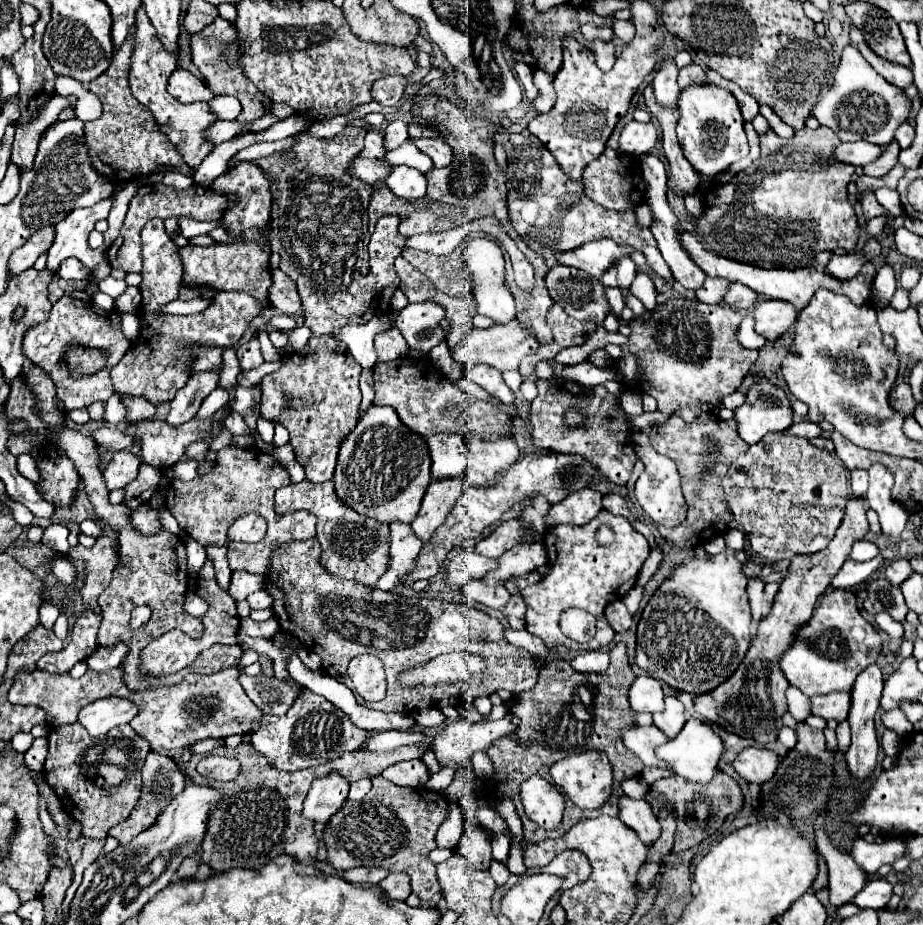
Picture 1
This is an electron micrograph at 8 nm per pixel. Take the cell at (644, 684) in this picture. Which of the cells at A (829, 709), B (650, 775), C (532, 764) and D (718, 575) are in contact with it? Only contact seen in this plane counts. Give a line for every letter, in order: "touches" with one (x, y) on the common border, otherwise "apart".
A: apart
B: apart
C: touches (628, 694)
D: touches (652, 677)

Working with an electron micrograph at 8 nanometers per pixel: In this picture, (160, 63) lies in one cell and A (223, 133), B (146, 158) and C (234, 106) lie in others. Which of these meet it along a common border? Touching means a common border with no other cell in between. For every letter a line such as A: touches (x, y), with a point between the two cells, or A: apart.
A: touches (204, 134)
B: touches (150, 111)
C: touches (211, 110)

